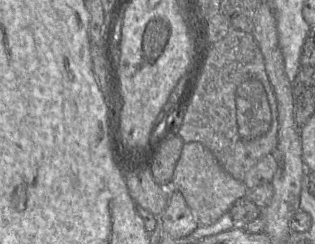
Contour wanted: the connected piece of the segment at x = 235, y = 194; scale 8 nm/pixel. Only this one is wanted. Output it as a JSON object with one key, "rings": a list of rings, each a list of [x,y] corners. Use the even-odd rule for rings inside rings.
{"rings":[[[200,142],[183,144],[180,158],[175,166],[171,187],[184,197],[198,226],[209,226],[227,213],[234,202],[247,195],[243,181],[229,175],[218,163],[212,152]]]}

